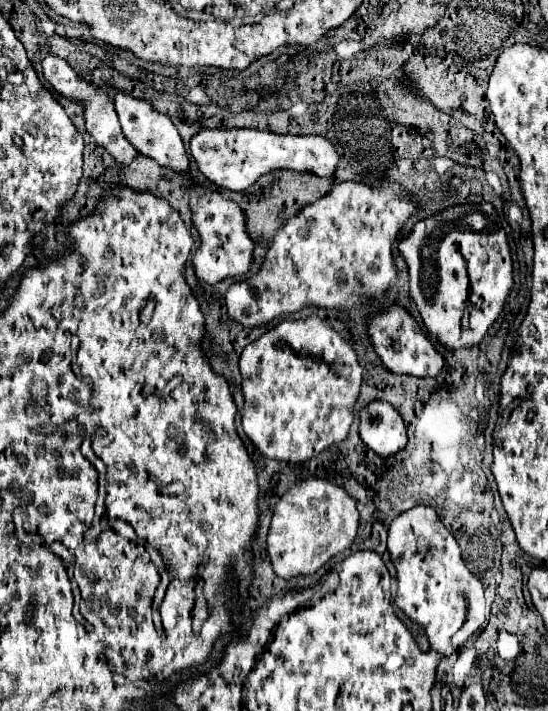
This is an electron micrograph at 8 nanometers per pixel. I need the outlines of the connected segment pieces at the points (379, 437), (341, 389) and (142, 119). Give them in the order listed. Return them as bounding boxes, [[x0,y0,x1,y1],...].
[[360,399,406,457],[240,315,362,463],[114,93,190,173]]

